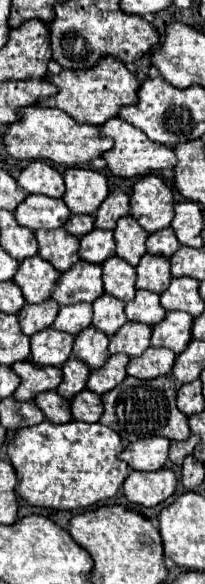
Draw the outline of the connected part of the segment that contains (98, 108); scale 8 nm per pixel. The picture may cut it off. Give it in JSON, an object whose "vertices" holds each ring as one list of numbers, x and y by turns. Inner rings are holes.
{"vertices":[[105,56,103,62,99,62,91,70,63,70,59,76,49,76,49,80,59,88,57,96,49,96,39,100,41,106,55,106,63,112,67,112,77,122,87,122,95,126,103,126,109,118,115,118,123,106,131,106,137,102,137,90,141,82,137,80,135,72,127,70,123,62,117,58]]}

